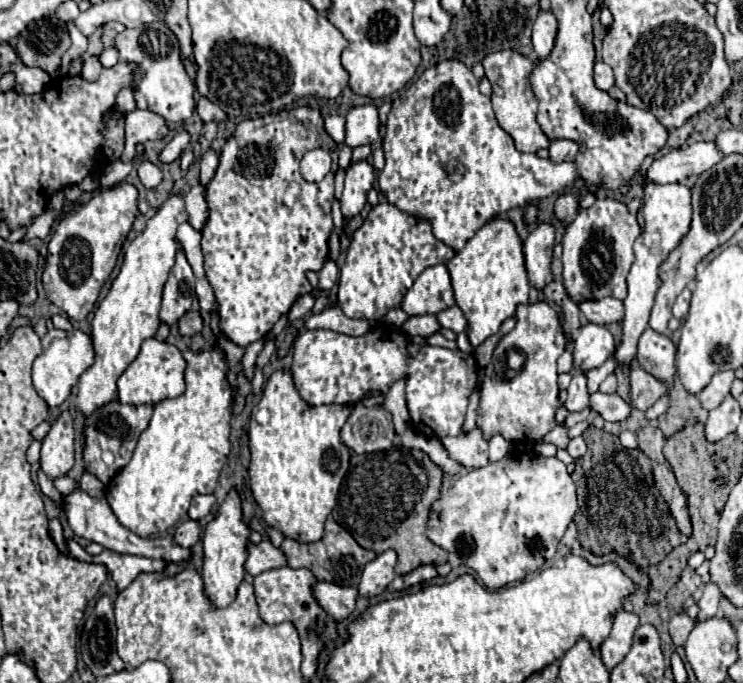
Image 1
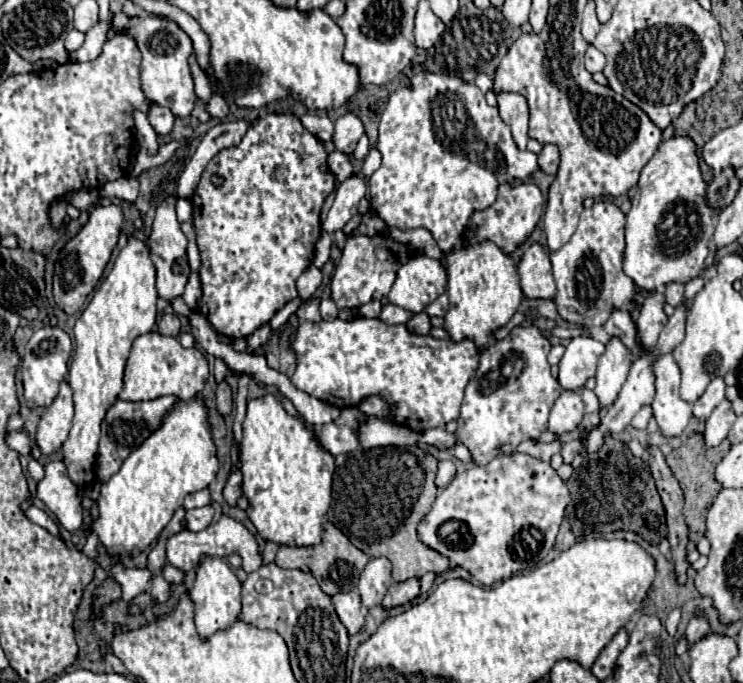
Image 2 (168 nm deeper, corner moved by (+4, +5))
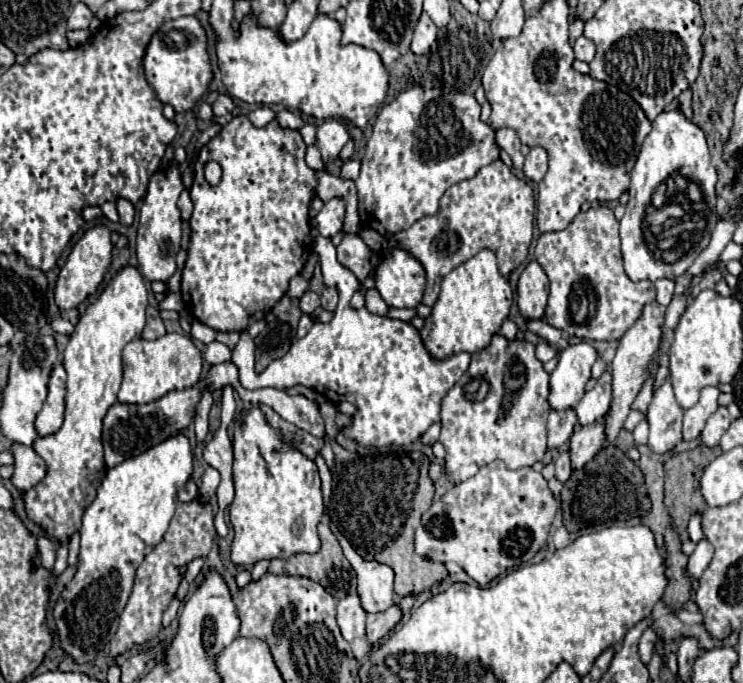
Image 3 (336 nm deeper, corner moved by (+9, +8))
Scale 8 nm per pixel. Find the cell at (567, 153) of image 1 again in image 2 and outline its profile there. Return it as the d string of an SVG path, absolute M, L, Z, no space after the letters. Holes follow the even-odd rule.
M543 145L539 153L539 169L547 175L555 175L559 169L559 149L555 145Z

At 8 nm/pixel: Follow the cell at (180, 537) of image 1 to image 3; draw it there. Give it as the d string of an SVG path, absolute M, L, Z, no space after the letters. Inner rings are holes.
M208 468L206 474L204 474L204 478L202 478L202 486L198 490L198 494L200 494L198 502L200 504L208 504L212 500L212 496L216 494L218 484L220 484L220 472L216 468Z

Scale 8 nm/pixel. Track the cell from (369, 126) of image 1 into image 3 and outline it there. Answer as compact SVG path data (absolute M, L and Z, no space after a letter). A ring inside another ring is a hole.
M328 118L318 126L316 146L322 152L324 162L334 162L348 140L350 140L350 134L340 120Z

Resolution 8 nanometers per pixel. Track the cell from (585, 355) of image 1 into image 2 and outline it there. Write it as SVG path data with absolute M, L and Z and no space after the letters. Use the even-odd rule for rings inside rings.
M575 337L565 349L559 361L559 385L567 391L585 387L585 381L595 375L597 359L605 351L605 345L593 337Z

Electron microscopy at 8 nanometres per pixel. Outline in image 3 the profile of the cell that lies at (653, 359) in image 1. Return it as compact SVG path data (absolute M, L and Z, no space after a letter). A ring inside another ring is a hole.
M670 376L654 392L654 398L648 406L646 420L650 424L650 448L658 454L672 450L682 440L682 406L676 402L672 392Z

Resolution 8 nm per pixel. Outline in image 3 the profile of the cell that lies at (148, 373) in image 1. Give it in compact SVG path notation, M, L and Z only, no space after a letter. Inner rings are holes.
M166 334L156 340L134 338L124 346L124 380L118 392L118 402L148 404L162 398L170 390L186 390L200 382L202 354L194 346L192 338L180 334Z

